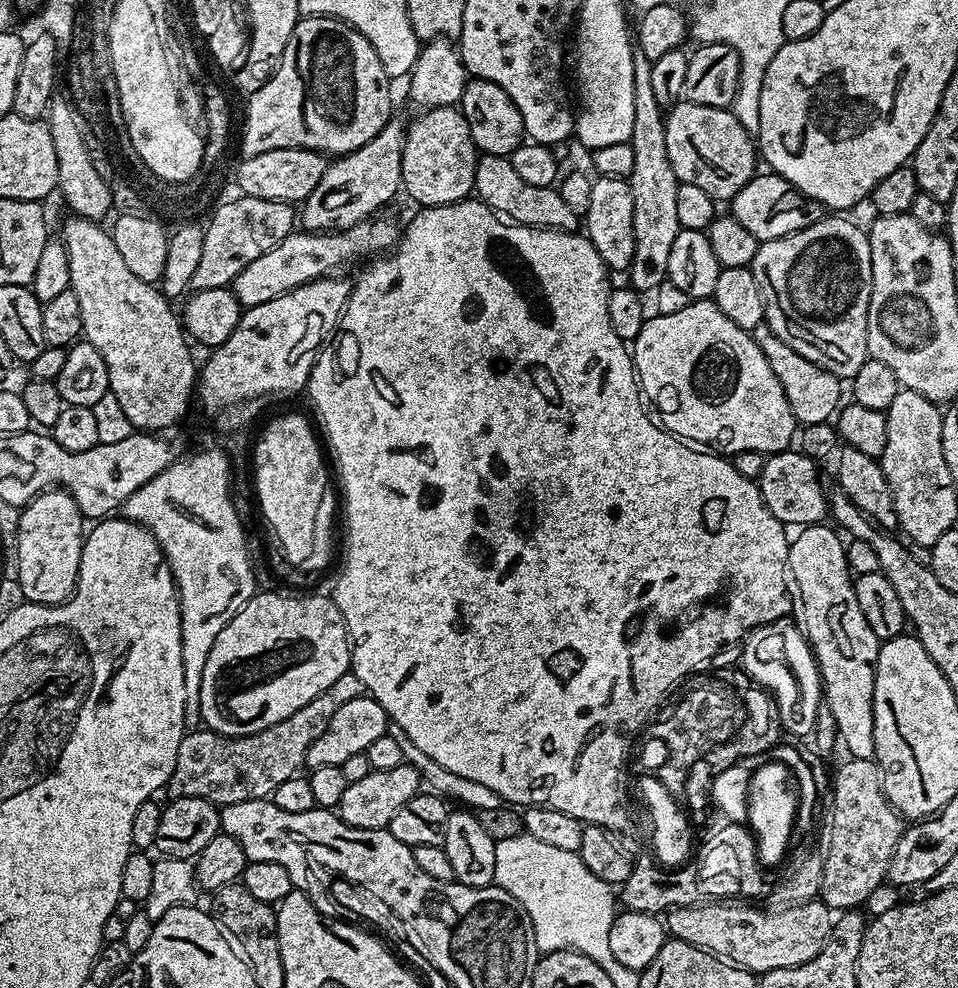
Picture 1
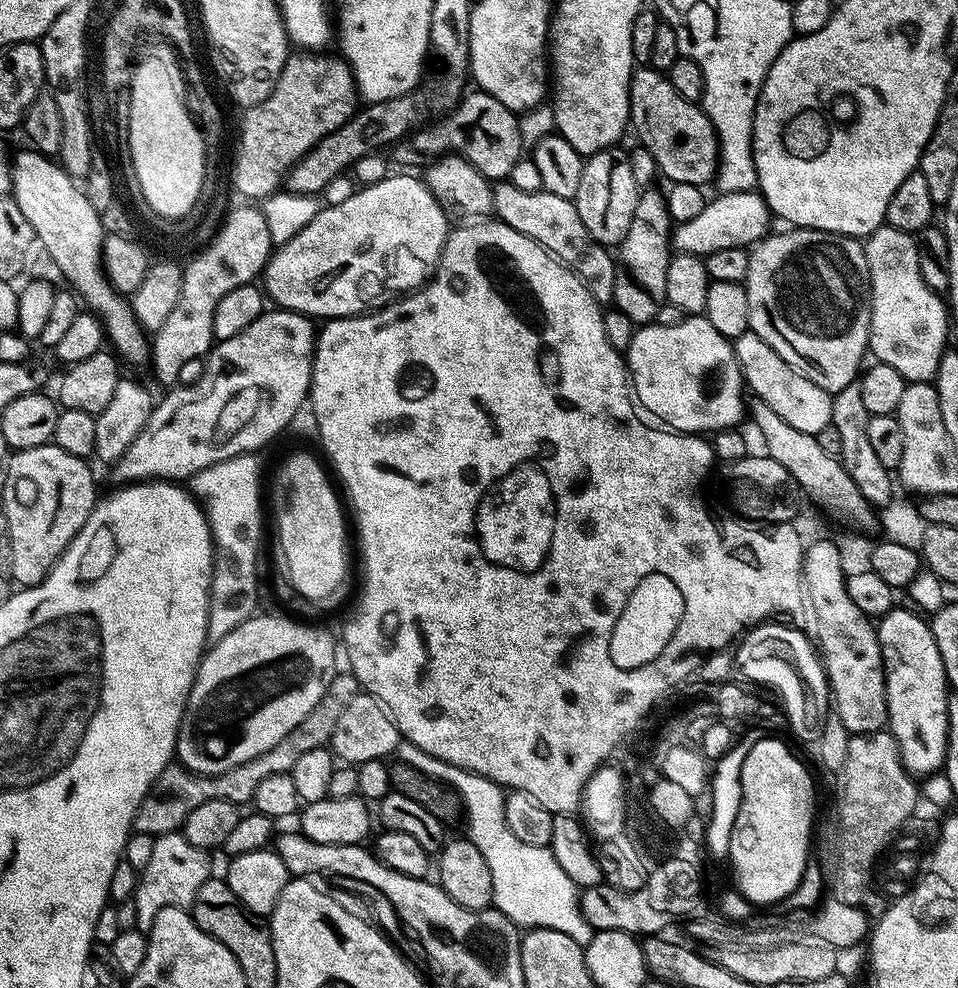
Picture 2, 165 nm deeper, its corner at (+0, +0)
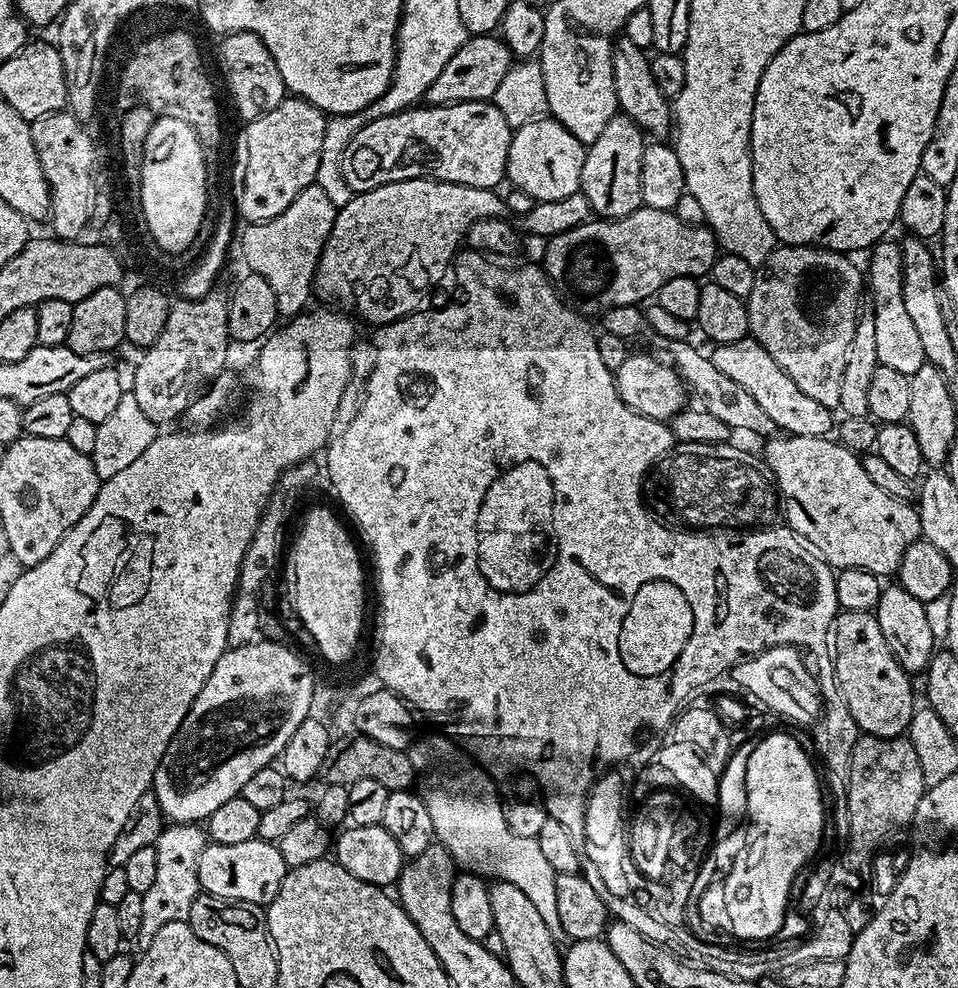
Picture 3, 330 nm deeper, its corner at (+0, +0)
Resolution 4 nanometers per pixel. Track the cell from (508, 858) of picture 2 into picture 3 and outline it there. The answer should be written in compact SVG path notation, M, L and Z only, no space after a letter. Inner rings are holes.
M443 735L440 736L434 737L433 740L417 739L410 748L412 764L420 775L419 787L424 787L422 795L426 802L426 810L430 810L430 822L434 822L436 840L452 855L461 869L477 873L485 878L505 880L510 882L510 886L518 886L518 890L522 890L522 894L526 894L526 898L534 902L538 914L542 914L542 922L550 926L553 934L559 933L558 898L556 897L558 873L552 869L550 862L546 862L542 850L538 850L536 838L518 838L518 834L514 834L514 830L506 826L506 818L502 818L500 809L497 785L495 783L492 785L491 778L484 773L487 771L480 766L472 768L471 762L458 749L452 748L453 741Z

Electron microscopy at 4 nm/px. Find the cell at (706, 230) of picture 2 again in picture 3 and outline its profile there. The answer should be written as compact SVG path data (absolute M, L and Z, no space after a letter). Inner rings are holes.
M641 206L638 210L634 210L630 214L626 214L617 220L605 220L603 218L589 218L583 222L573 223L565 232L560 232L557 236L552 236L548 240L548 245L544 248L544 261L542 267L552 285L556 289L561 300L572 309L573 312L579 312L585 318L596 318L601 314L609 312L611 308L621 308L622 306L630 306L631 304L639 305L640 300L647 301L649 298L655 297L657 290L661 288L665 282L670 282L670 278L678 278L679 276L695 276L704 278L711 273L714 262L718 255L718 245L716 243L716 235L712 229L704 224L687 224L679 220L675 211L667 212L666 210L654 210Z

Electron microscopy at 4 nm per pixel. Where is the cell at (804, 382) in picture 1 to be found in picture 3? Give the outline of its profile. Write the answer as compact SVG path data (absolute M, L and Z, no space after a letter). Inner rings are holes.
M745 338L738 342L715 345L711 350L713 352L710 352L710 358L714 366L738 382L738 386L745 388L758 401L758 406L770 414L770 422L774 422L781 433L814 438L828 436L833 431L833 409L822 406L822 402L814 402L814 398L809 398L804 391L798 390L794 378L790 378L790 374L786 374L786 370L782 370L774 358L770 358L770 354L757 340Z

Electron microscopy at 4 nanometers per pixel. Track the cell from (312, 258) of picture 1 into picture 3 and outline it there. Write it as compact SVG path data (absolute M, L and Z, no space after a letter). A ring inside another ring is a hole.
M427 178L394 182L353 195L346 206L338 209L334 226L324 243L316 267L315 291L333 300L328 301L333 305L369 320L372 326L392 324L404 316L411 316L423 305L420 303L424 295L443 278L456 247L465 239L469 224L486 218L484 212L500 212L503 198L499 191L490 188L475 188Z

